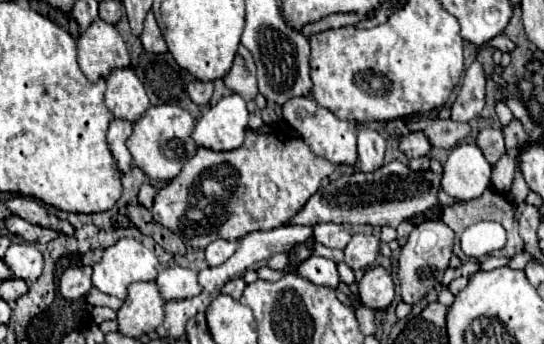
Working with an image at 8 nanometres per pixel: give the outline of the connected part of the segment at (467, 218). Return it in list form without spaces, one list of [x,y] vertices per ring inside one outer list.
[[[486,189],[482,193],[482,197],[478,199],[472,199],[472,201],[462,201],[462,203],[456,203],[452,207],[446,207],[444,213],[442,213],[442,221],[454,229],[456,233],[456,245],[454,245],[454,253],[462,259],[462,251],[460,251],[460,245],[458,245],[458,239],[462,235],[462,231],[476,223],[476,221],[482,221],[482,219],[490,219],[490,221],[504,221],[504,227],[506,227],[506,233],[508,233],[508,241],[504,245],[504,249],[498,251],[498,255],[506,255],[506,257],[514,257],[516,253],[520,253],[524,249],[524,243],[518,235],[518,225],[516,225],[516,219],[514,219],[514,209],[512,205],[502,197],[498,195],[496,191],[492,189]]]

